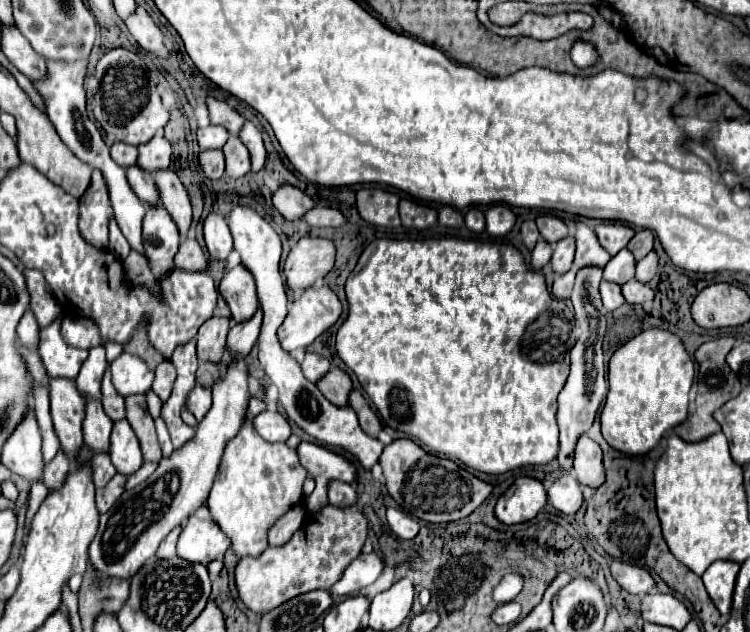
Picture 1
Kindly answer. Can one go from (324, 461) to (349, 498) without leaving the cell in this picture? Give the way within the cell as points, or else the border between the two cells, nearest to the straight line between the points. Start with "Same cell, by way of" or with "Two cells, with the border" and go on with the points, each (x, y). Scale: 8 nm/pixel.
Two cells, with the border (328, 503), (328, 485), (332, 481), (343, 481), (351, 483)

